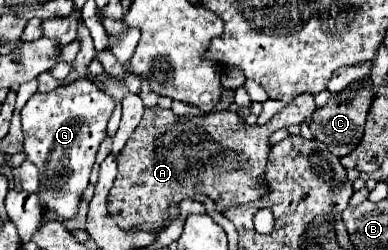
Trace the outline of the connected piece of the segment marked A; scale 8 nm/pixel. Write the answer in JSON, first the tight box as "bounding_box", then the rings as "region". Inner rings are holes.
{"bounding_box":[109,93,315,231],"region":[[[309,93],[297,95],[297,99],[261,127],[241,123],[233,111],[175,117],[171,109],[145,109],[141,123],[117,155],[117,177],[109,191],[109,215],[121,229],[147,227],[145,231],[157,231],[155,227],[163,221],[171,203],[179,203],[197,193],[209,195],[221,213],[235,203],[259,199],[265,193],[263,173],[269,157],[269,135],[281,127],[305,121],[313,111],[315,99]]]}

